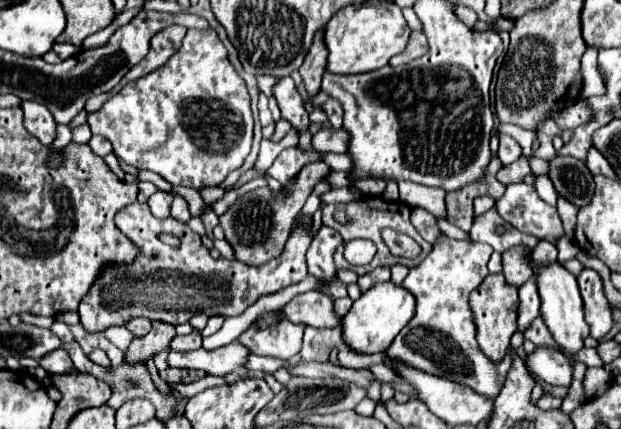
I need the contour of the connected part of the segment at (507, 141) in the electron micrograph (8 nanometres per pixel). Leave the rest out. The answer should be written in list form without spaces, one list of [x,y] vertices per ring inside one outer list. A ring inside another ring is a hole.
[[[498,135],[498,141],[500,141],[498,157],[500,157],[502,165],[510,165],[510,163],[514,163],[514,161],[522,155],[522,149],[520,149],[518,141],[512,139],[510,135]]]

